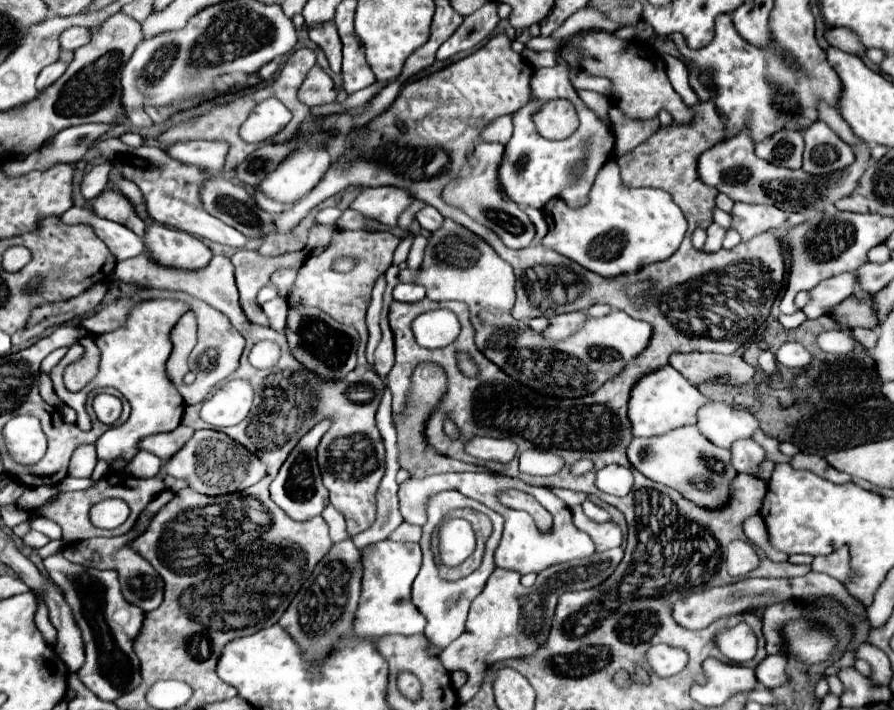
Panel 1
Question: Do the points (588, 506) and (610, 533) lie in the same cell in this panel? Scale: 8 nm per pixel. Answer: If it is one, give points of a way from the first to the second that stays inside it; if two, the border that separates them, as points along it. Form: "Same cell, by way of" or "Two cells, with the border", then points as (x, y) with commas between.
Two cells, with the border (581, 505), (583, 512), (590, 519), (593, 519), (597, 522), (611, 522)

